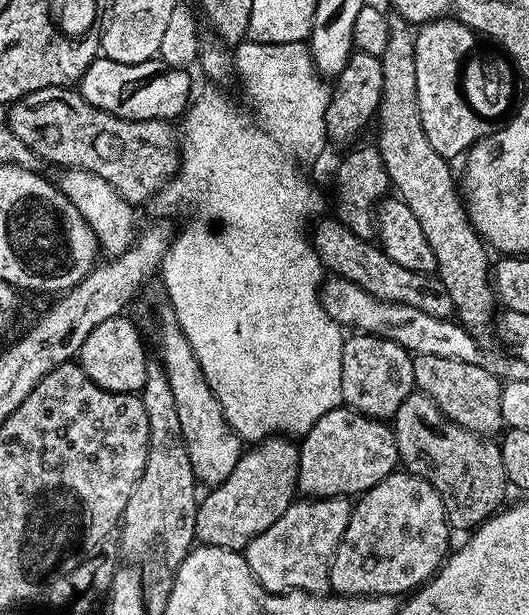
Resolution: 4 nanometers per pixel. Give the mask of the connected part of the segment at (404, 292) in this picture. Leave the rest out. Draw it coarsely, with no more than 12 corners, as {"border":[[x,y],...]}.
{"border":[[337,217],[312,247],[333,275],[382,302],[453,317],[435,273],[410,272]]}

